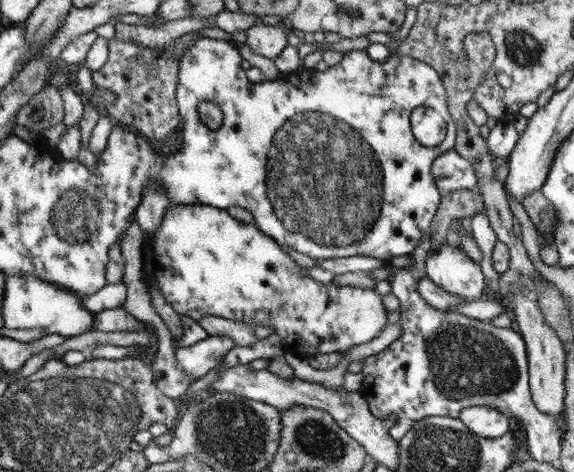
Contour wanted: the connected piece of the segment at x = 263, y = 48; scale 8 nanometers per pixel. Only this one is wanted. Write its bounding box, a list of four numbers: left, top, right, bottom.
[245,19,288,60]

